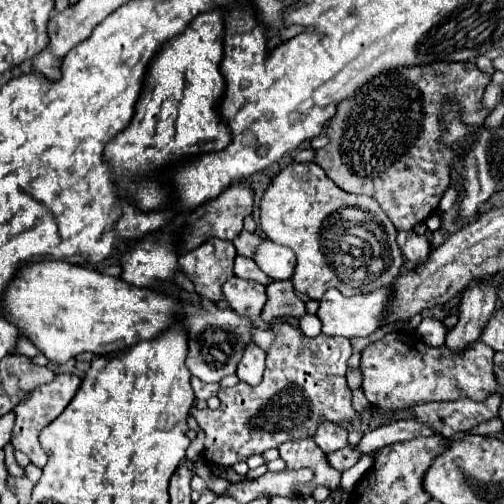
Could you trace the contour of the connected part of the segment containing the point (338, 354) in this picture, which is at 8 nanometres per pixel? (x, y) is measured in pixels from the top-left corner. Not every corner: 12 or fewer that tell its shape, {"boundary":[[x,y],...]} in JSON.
{"boundary":[[272,325],[260,385],[222,389],[192,411],[222,467],[322,421],[362,433],[346,385],[346,337]]}

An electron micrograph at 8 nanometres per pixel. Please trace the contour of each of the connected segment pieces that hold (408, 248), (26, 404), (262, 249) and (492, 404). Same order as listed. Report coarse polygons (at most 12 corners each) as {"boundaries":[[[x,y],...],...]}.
{"boundaries":[[[400,231],[396,241],[414,265],[430,255],[426,235]],[[58,373],[12,409],[14,449],[48,461],[40,431],[66,409],[80,377]],[[272,241],[256,247],[252,259],[270,281],[290,279],[294,251]],[[502,391],[486,401],[468,397],[452,403],[412,407],[440,435],[458,431],[498,415]]]}

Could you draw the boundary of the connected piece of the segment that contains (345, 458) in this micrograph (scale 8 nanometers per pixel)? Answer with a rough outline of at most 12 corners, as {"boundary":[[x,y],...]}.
{"boundary":[[354,445],[326,455],[338,471],[354,467],[362,453]]}

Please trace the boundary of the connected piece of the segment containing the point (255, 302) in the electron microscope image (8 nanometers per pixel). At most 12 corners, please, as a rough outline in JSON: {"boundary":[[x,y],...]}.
{"boundary":[[232,277],[224,287],[228,305],[254,327],[266,305],[266,285]]}

